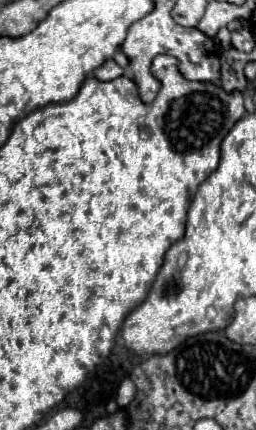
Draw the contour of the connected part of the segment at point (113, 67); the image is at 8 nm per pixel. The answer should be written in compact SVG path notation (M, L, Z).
M110 59L110 61L106 61L102 67L98 67L92 75L94 75L98 81L112 81L112 79L120 77L122 73L124 73L124 69L118 67L118 65Z

